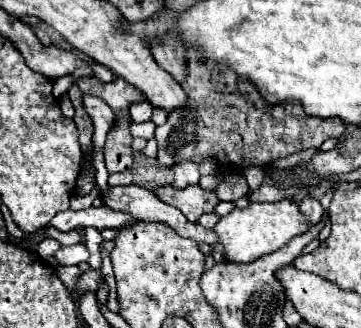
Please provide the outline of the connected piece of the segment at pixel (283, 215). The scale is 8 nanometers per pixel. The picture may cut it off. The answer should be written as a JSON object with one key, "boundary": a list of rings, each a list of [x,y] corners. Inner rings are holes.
{"boundary":[[[291,199],[279,203],[253,203],[247,209],[233,209],[229,215],[221,217],[215,225],[219,243],[225,249],[225,259],[229,263],[253,263],[259,257],[277,251],[289,239],[307,231],[305,217]]]}

